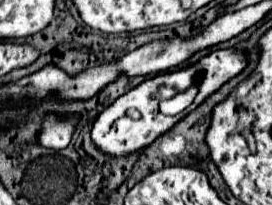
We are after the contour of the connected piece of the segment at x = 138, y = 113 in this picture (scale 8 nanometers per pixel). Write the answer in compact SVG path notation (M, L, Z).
M214 50L208 56L200 58L196 64L190 64L186 68L180 70L172 70L172 72L162 72L158 76L152 76L148 80L144 80L142 84L138 84L136 88L128 90L124 96L120 96L118 100L114 100L94 122L92 126L92 142L94 146L112 158L120 158L120 156L130 156L146 146L150 146L160 134L168 132L178 120L182 120L188 112L180 112L176 116L162 116L158 110L158 104L162 100L172 98L174 94L188 90L190 86L198 86L198 94L194 98L194 102L190 106L198 106L202 104L212 92L216 92L224 82L228 82L232 76L236 76L238 72L242 72L242 68L246 66L246 58L242 52L238 50Z

